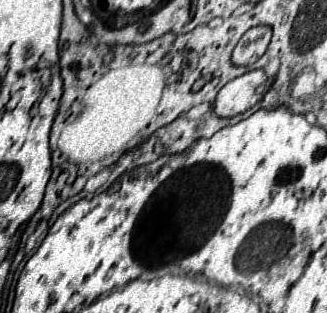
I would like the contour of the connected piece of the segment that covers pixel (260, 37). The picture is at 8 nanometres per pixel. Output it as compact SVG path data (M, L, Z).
M254 26L250 28L232 52L232 62L236 66L252 66L268 48L272 30L268 26Z

